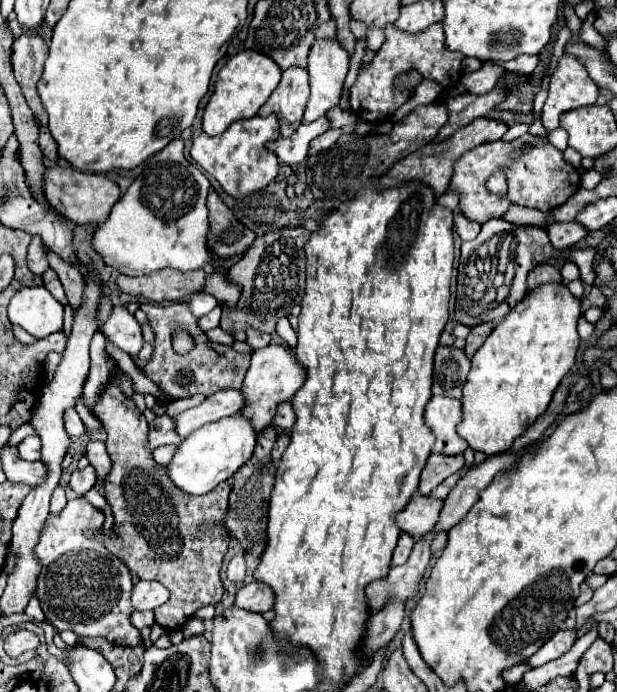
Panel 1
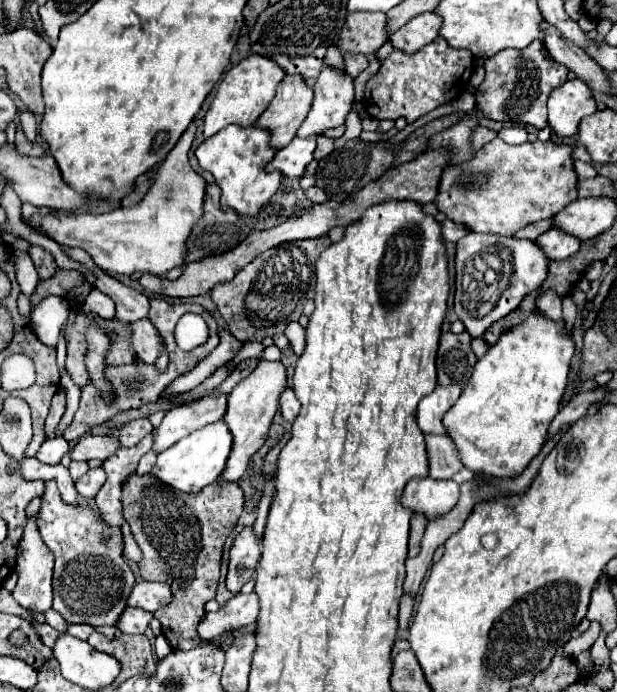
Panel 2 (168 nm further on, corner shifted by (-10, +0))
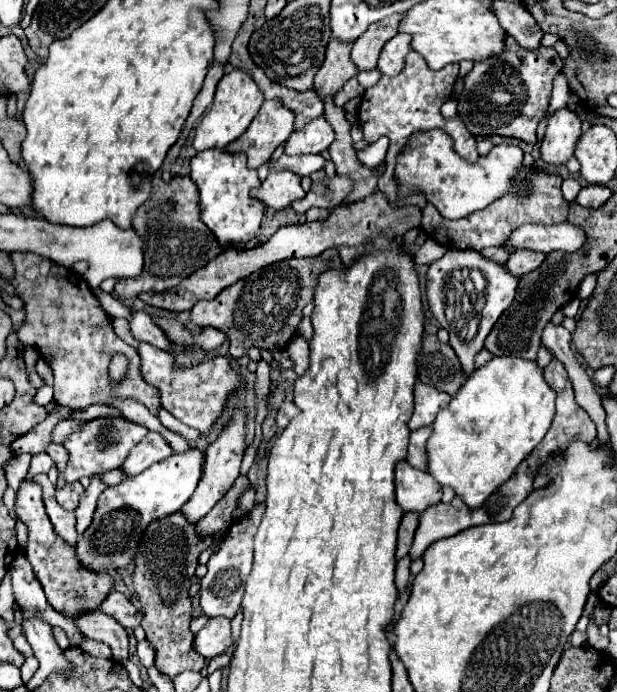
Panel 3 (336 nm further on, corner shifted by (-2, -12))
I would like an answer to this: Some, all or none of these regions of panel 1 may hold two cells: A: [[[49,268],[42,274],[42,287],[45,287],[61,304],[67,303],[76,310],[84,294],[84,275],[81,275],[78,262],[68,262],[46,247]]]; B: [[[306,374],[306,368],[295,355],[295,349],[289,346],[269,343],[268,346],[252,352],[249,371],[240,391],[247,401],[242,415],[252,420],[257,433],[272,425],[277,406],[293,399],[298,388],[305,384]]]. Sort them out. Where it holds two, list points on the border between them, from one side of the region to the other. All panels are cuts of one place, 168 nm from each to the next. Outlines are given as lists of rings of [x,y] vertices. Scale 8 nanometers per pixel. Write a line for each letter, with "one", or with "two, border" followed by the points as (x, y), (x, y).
A: two, border (50, 266), (60, 281), (68, 303)
B: one

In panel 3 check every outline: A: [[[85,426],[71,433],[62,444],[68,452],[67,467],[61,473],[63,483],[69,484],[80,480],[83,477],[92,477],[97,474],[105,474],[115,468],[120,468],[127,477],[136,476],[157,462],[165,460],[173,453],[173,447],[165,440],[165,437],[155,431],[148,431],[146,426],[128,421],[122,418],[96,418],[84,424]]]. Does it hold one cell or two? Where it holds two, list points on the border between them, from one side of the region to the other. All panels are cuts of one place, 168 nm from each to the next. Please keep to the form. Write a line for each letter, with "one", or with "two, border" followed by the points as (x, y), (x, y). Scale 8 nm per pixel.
A: two, border (148, 431), (128, 453), (120, 467)

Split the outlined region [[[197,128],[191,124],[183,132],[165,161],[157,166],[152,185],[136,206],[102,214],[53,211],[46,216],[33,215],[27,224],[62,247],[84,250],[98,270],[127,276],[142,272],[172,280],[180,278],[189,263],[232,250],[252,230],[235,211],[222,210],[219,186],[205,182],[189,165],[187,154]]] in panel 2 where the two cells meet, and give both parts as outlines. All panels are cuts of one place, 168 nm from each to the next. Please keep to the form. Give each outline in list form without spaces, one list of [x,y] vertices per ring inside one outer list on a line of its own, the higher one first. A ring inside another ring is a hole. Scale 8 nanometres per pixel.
[[[191,124],[183,132],[165,161],[157,166],[152,185],[136,206],[118,207],[102,214],[53,211],[46,216],[33,215],[27,224],[62,247],[84,250],[104,273],[130,276],[142,272],[160,277],[176,268],[187,254],[187,237],[202,217],[204,187],[208,183],[189,165],[187,156],[197,128]]]
[[[207,183],[204,187],[204,204],[203,204],[203,214],[200,220],[196,221],[195,226],[191,230],[191,234],[187,237],[187,254],[184,256],[183,263],[168,270],[167,273],[160,275],[160,278],[165,278],[168,280],[180,278],[183,269],[191,262],[198,260],[203,260],[208,256],[215,256],[227,252],[227,250],[232,250],[235,246],[238,246],[249,236],[252,232],[249,227],[245,225],[244,219],[239,214],[236,214],[232,209],[224,211],[220,207],[220,188],[216,183]]]

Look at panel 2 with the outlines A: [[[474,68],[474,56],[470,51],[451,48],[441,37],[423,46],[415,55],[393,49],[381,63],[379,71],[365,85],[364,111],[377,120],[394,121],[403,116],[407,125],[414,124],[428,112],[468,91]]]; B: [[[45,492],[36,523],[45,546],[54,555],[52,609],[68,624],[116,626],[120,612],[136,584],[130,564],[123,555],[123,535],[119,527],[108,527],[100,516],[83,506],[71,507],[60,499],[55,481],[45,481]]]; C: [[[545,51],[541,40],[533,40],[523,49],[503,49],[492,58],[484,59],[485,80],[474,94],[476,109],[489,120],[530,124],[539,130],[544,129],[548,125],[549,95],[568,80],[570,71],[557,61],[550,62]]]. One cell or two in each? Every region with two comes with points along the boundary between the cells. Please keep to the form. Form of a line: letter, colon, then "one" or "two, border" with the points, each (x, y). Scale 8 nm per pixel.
A: one
B: one
C: one

